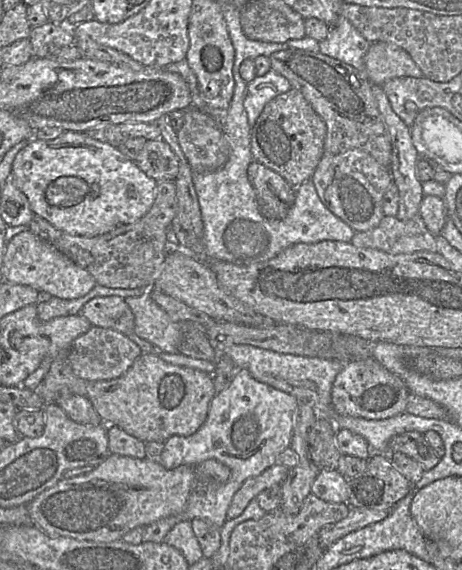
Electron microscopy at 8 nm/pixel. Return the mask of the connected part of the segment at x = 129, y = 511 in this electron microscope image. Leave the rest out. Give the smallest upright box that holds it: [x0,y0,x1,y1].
[28,453,230,542]

